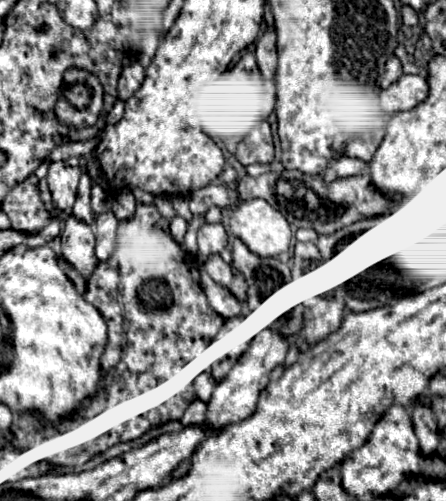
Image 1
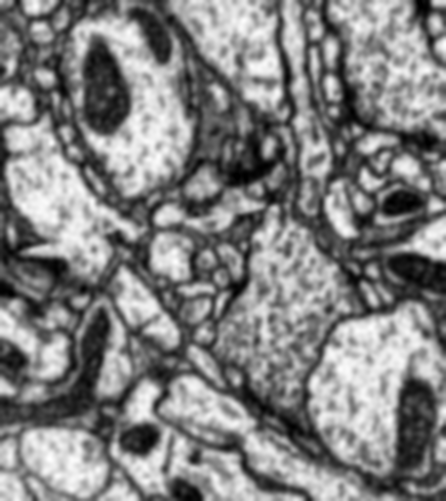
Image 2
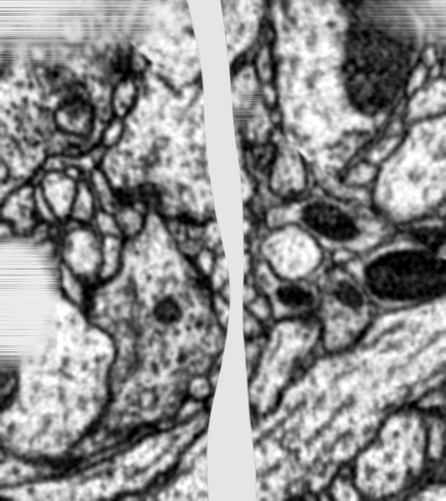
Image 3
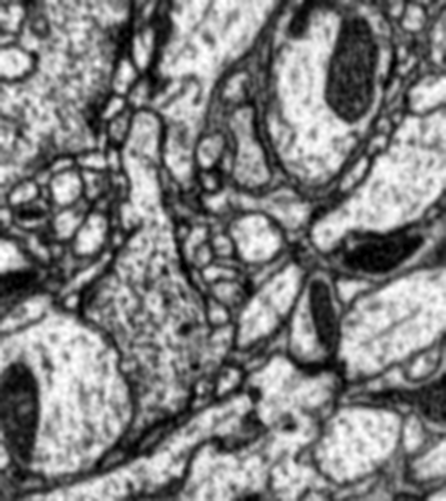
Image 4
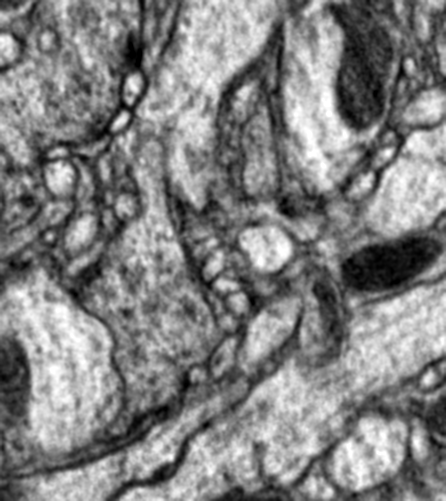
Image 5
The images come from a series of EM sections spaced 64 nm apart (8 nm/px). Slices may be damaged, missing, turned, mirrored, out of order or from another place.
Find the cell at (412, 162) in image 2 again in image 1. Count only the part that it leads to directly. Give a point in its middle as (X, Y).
(64, 180)

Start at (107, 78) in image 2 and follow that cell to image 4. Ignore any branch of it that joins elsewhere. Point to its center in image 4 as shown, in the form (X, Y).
(332, 57)

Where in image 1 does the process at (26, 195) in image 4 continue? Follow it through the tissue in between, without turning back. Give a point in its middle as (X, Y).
(29, 215)

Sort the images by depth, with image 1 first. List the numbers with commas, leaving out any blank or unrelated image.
1, 3, 5, 4, 2

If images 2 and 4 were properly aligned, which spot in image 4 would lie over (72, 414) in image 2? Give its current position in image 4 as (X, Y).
(348, 399)

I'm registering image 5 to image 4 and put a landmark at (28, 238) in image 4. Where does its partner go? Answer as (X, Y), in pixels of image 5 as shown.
(20, 226)

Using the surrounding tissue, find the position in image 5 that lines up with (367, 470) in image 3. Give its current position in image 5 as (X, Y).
(346, 462)

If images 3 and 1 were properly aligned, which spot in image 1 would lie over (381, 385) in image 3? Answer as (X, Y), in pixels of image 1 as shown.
(362, 388)

